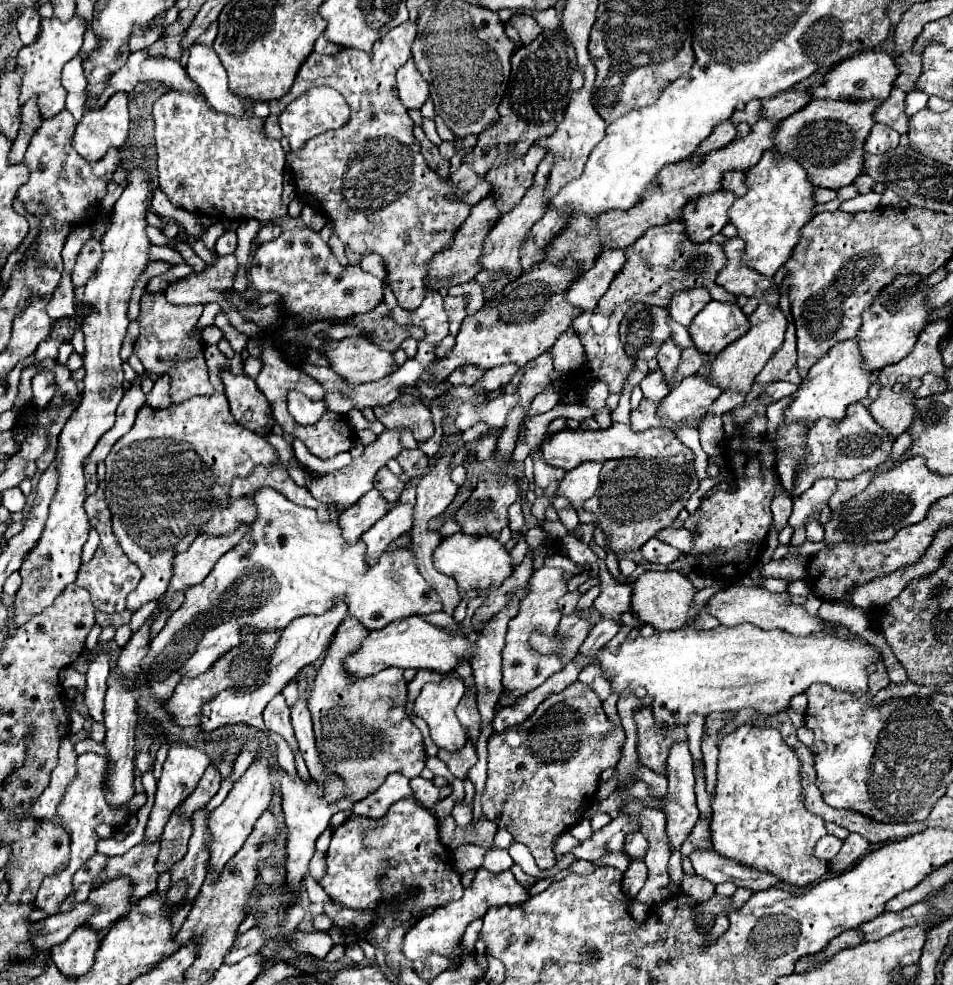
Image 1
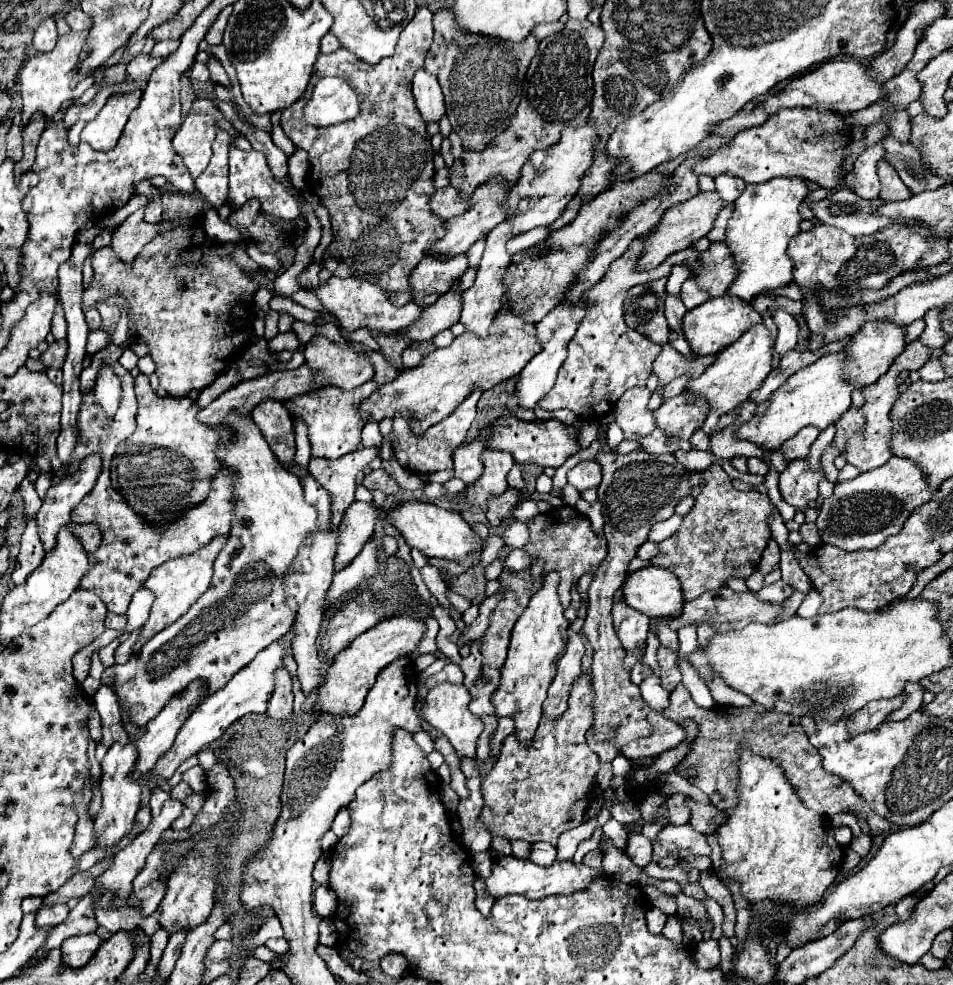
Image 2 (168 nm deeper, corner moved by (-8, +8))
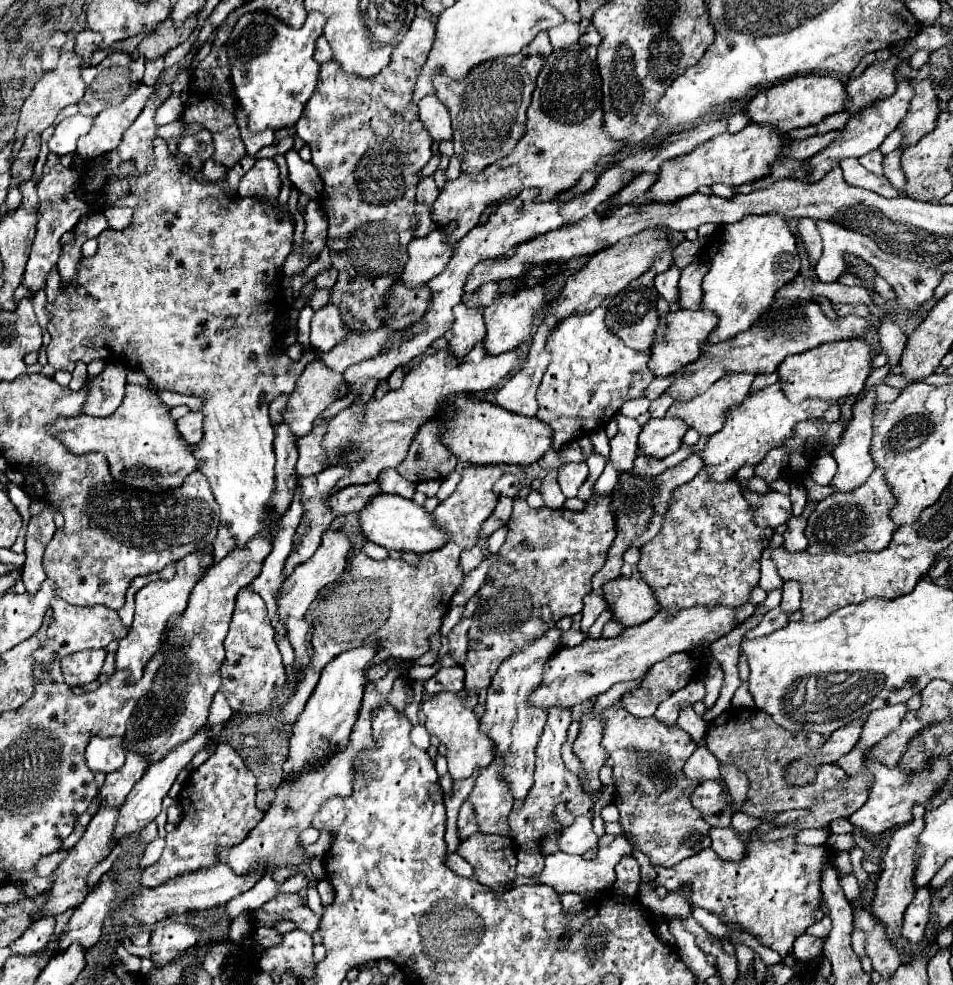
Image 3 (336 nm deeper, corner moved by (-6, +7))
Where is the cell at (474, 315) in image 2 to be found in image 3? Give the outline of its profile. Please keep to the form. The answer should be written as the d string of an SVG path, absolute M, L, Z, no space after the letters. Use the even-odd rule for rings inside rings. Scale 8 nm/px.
M458 303L454 307L452 331L454 339L450 341L450 353L454 353L454 357L462 357L462 353L468 353L476 343L484 341L486 337L482 309Z

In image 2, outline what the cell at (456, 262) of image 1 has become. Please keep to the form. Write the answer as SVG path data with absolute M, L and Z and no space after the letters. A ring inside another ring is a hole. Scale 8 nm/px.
M466 254L456 258L426 256L412 270L412 302L418 306L430 306L438 296L450 290L452 282L460 280L468 266Z

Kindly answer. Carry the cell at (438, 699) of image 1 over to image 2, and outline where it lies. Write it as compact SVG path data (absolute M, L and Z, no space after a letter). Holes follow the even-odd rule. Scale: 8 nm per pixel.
M444 682L444 684L434 686L428 692L428 696L424 698L424 706L422 706L424 720L450 740L460 760L476 760L476 742L478 742L478 736L484 732L484 724L480 722L480 718L472 716L472 712L468 710L468 704L470 704L470 692L466 686Z

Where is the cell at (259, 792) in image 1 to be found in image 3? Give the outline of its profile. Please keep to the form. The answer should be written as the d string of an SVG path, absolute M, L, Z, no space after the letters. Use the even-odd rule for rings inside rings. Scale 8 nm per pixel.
M164 923L152 931L150 947L154 963L168 963L184 955L184 951L196 945L200 929L186 923Z

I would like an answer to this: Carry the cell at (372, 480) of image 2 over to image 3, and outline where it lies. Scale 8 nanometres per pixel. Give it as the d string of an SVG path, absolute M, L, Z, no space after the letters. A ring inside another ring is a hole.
M378 481L364 483L364 485L348 485L334 495L334 513L344 515L344 513L360 511L370 503L370 499L374 499L380 493L382 489Z

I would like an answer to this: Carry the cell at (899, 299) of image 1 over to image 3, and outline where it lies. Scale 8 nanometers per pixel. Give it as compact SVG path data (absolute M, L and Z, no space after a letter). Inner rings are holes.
M842 339L834 343L824 343L800 355L786 357L784 363L778 367L780 383L788 399L794 403L810 397L838 401L842 397L860 395L868 375L872 373L874 355L874 347L864 339Z

